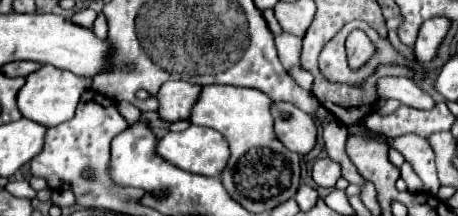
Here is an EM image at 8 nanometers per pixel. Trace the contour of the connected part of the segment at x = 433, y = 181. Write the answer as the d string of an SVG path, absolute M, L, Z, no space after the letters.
M403 134L403 136L397 136L397 138L383 136L383 138L389 144L389 148L399 150L405 156L405 160L411 162L411 166L415 168L415 172L423 180L425 192L435 196L441 184L439 184L439 178L437 178L433 150L431 150L429 142L419 134Z

